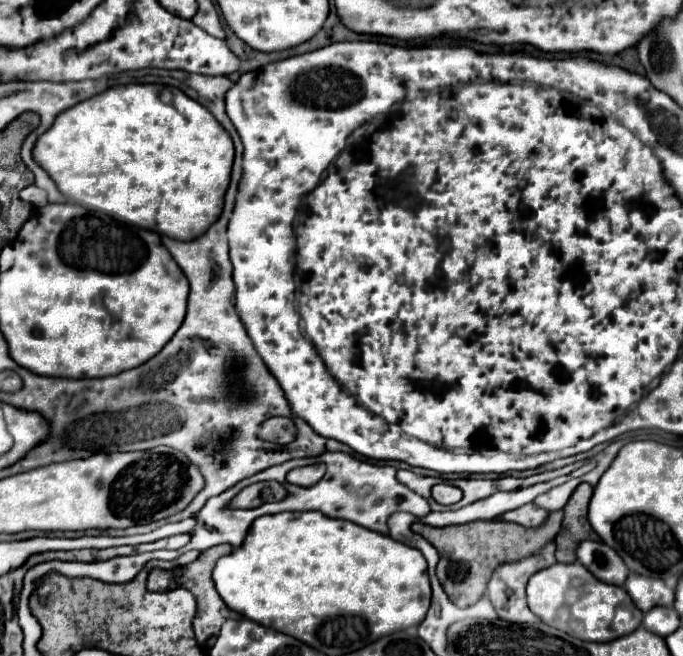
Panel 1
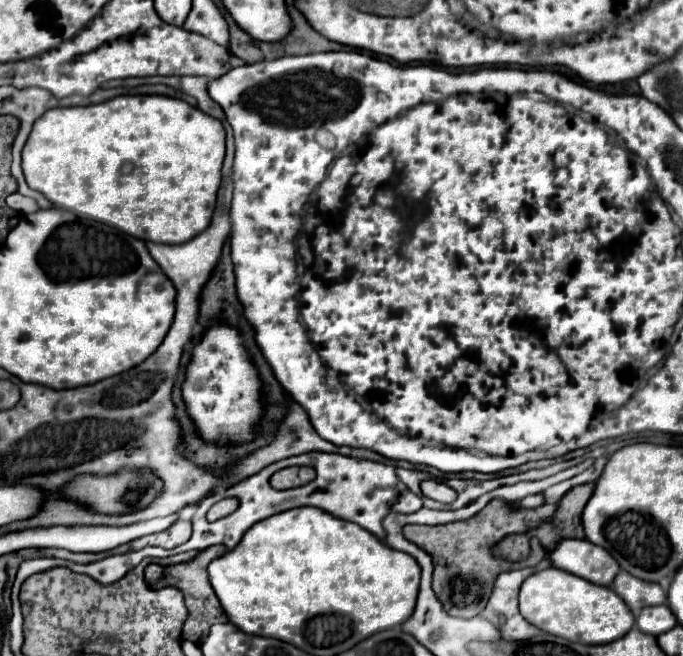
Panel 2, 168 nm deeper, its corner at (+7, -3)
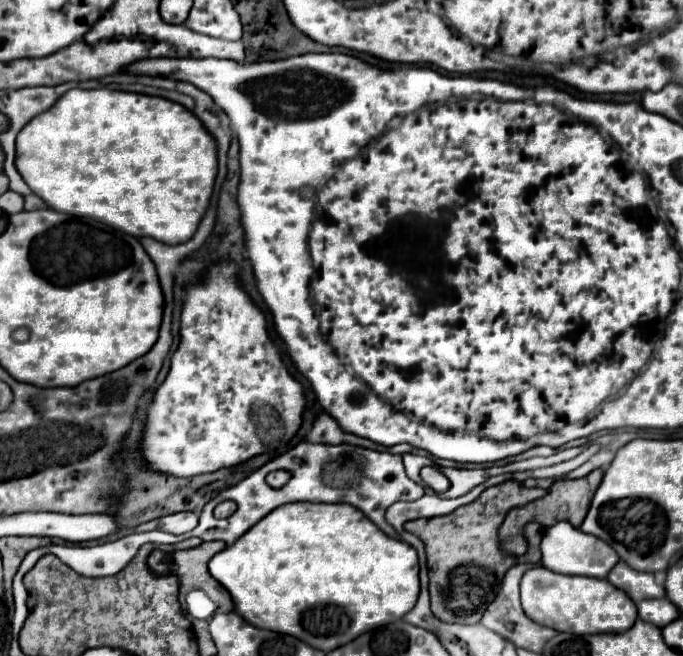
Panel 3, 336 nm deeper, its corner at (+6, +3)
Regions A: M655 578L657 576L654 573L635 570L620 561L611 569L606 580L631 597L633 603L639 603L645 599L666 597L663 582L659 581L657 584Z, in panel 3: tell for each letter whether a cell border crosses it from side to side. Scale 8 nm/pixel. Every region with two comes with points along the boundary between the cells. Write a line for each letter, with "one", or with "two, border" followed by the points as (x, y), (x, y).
A: one

